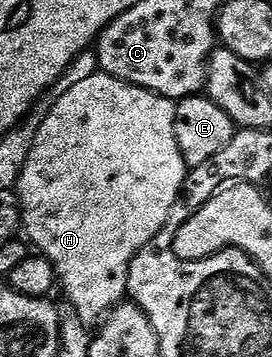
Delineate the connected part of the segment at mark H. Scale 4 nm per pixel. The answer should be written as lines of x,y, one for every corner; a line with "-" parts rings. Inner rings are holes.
100,70
94,76
85,78
85,82
77,82
77,86
60,91
59,101
47,112
47,117
43,120
43,125
38,125
35,141
29,150
29,158
25,162
22,174
19,175
17,185
17,195
19,206
23,210
22,231
27,232
26,239
32,245
36,244
38,251
46,256
47,261
55,267
55,274
58,283
61,285
61,292
65,295
66,303
72,304
81,314
81,322
88,326
98,325
118,306
124,303
127,296
127,279
129,278
129,266
133,258
147,243
153,239
158,232
164,231
176,211
176,204
181,194
182,186
188,183
189,169
187,163
183,161
181,150
177,146
177,134
175,133
175,105
176,101
166,100
164,96
158,96
155,92
150,92
144,88
139,88
136,84
127,84
123,80
118,80
107,75

